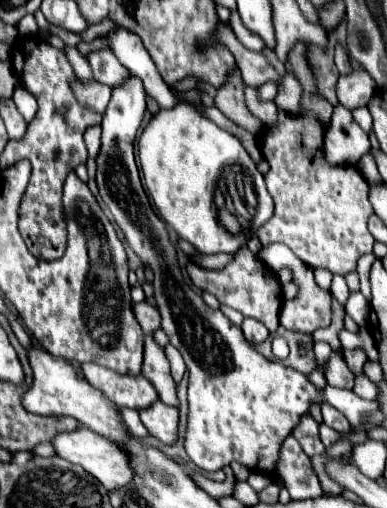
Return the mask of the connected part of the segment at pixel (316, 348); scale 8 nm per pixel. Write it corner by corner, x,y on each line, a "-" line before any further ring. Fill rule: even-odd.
317,342
313,346
313,352
319,366
324,367
332,350
329,344
326,344
325,342

